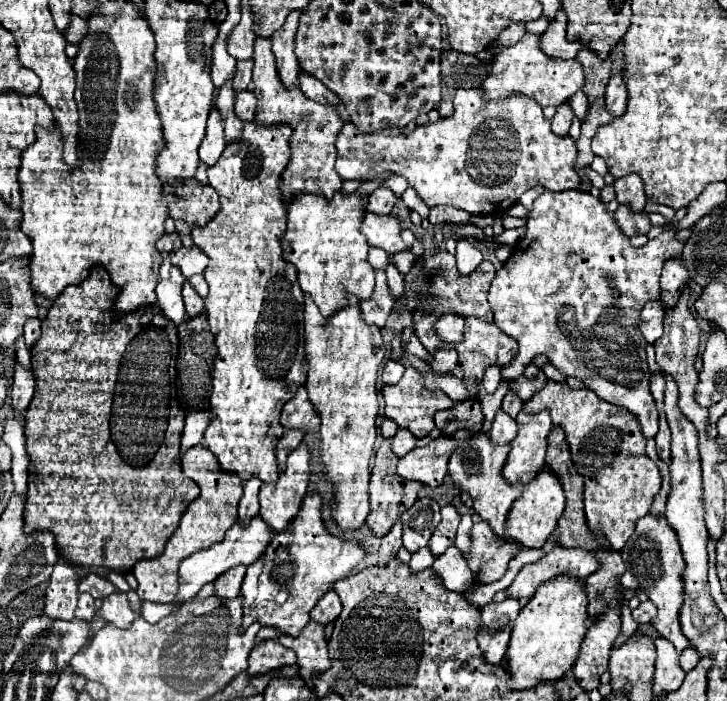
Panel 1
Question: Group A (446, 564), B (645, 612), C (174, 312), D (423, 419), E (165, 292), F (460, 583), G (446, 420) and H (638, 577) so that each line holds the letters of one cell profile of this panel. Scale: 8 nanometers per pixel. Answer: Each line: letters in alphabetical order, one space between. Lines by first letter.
A F
B
C E
D
G
H

